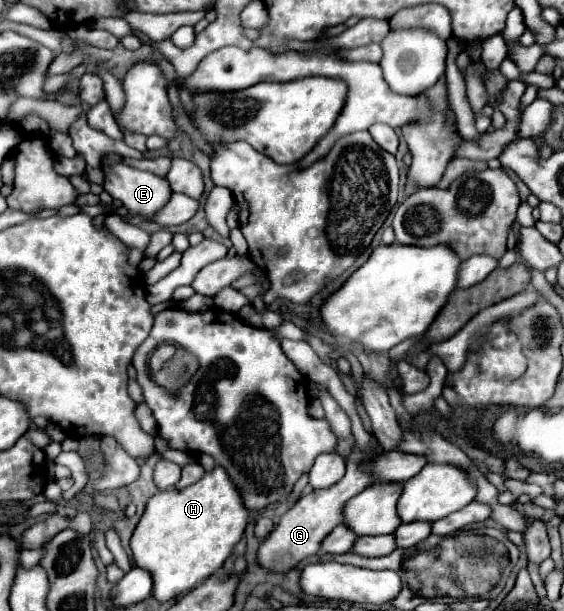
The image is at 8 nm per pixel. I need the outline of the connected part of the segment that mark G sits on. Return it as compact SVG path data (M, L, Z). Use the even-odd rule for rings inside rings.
M354 447L352 455L348 459L348 471L346 475L334 483L328 489L316 489L308 495L302 495L294 507L290 507L282 517L280 523L274 527L274 531L260 543L260 549L256 553L256 561L262 569L272 571L272 573L288 573L290 569L294 569L302 559L316 555L320 551L320 543L322 539L338 525L342 523L342 507L344 503L354 497L356 493L360 493L362 489L366 489L366 475L358 473L358 461L362 461L364 453Z

